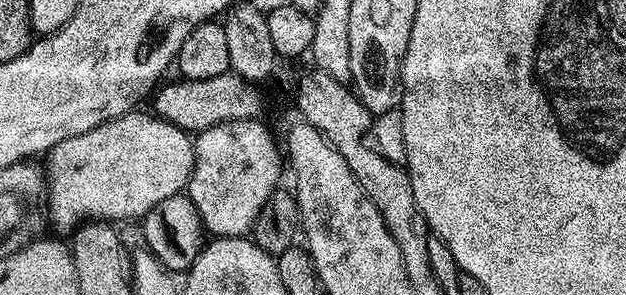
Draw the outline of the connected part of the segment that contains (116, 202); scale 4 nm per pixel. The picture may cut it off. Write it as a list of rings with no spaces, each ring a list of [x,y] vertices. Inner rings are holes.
[[[135,109],[129,111],[127,115],[121,115],[118,119],[110,119],[107,123],[101,123],[100,126],[88,133],[80,133],[76,137],[68,137],[64,141],[60,141],[49,151],[46,161],[47,163],[44,163],[44,170],[50,185],[49,218],[52,220],[53,226],[55,223],[58,227],[74,229],[79,226],[81,221],[118,221],[114,219],[135,219],[135,221],[138,221],[146,216],[153,207],[160,205],[160,201],[168,201],[168,197],[181,195],[187,190],[190,175],[194,172],[194,139],[176,125],[159,119],[157,115],[153,113],[145,115],[142,109]]]

